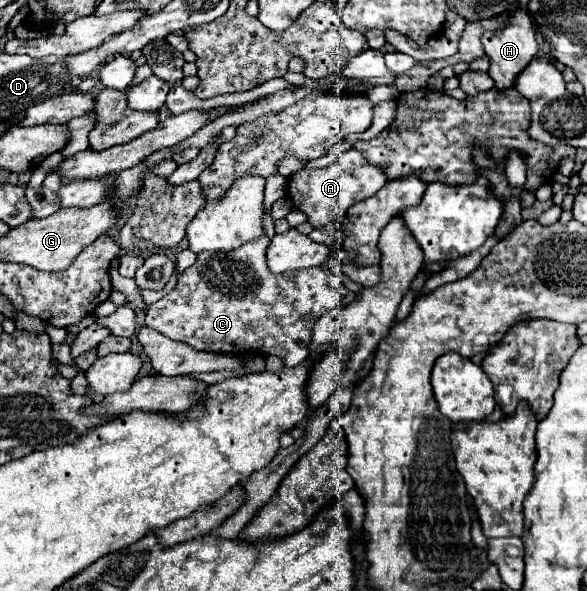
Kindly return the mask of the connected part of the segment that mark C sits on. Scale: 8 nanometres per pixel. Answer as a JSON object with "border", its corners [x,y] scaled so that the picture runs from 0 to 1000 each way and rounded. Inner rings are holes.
{"border":[[[434,403],[417,416],[390,426],[342,426],[336,443],[302,470],[302,484],[274,508],[254,514],[247,548],[291,575],[315,579],[332,592],[376,599],[441,599],[472,602],[486,619],[506,619],[526,606],[530,555],[540,538],[574,514],[591,514],[601,494],[557,450],[503,457],[489,464],[465,464],[451,440],[458,403]]]}

